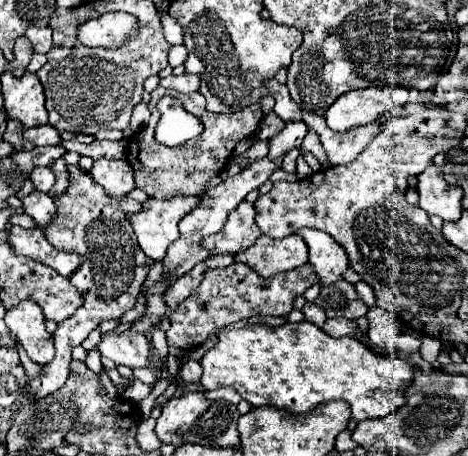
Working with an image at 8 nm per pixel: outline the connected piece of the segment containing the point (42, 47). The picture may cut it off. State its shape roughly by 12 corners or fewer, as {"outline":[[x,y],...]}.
{"outline":[[31,25],[25,37],[35,53],[49,53],[51,29]]}

